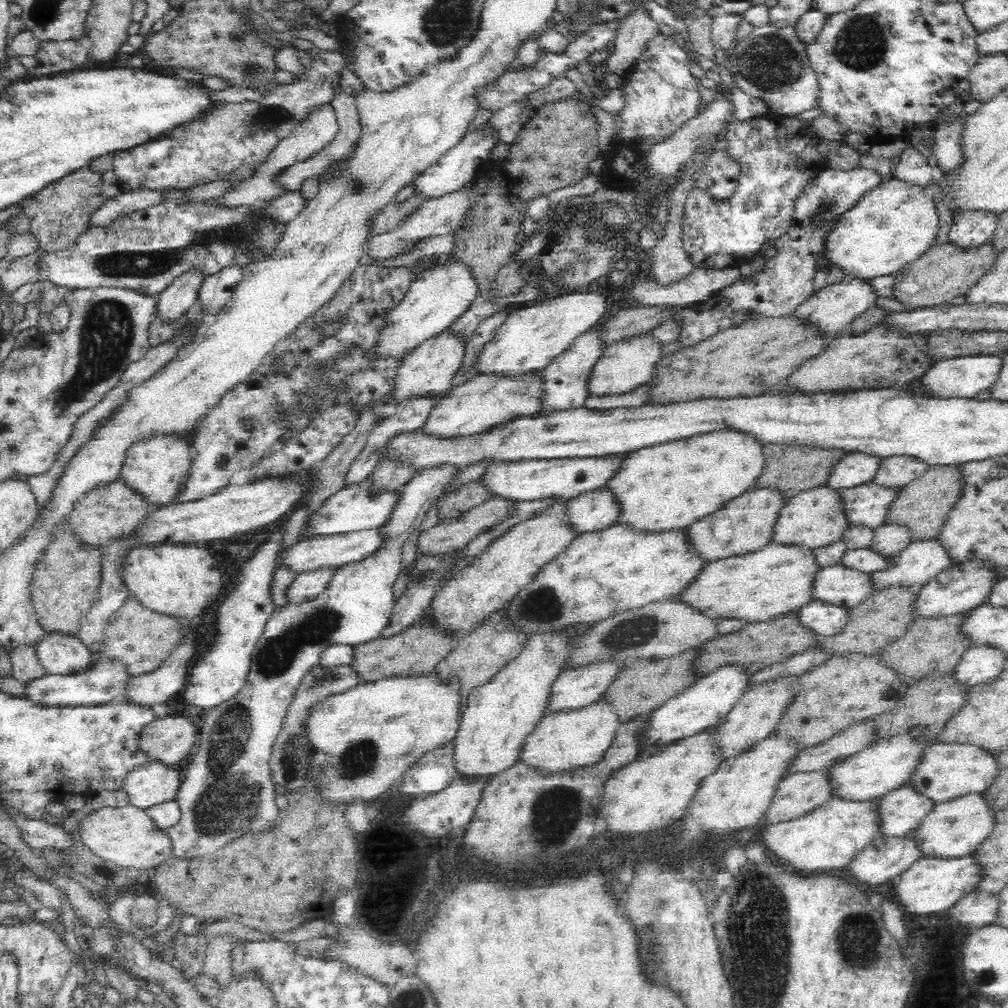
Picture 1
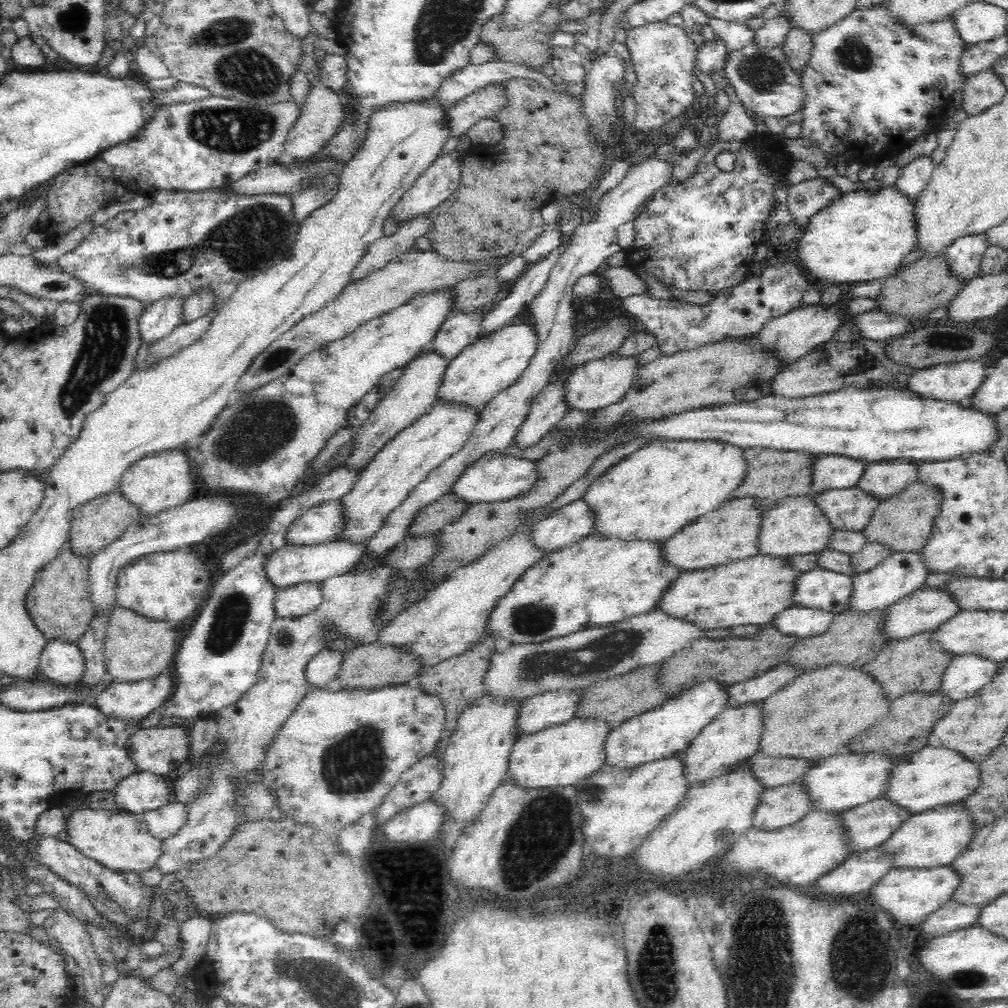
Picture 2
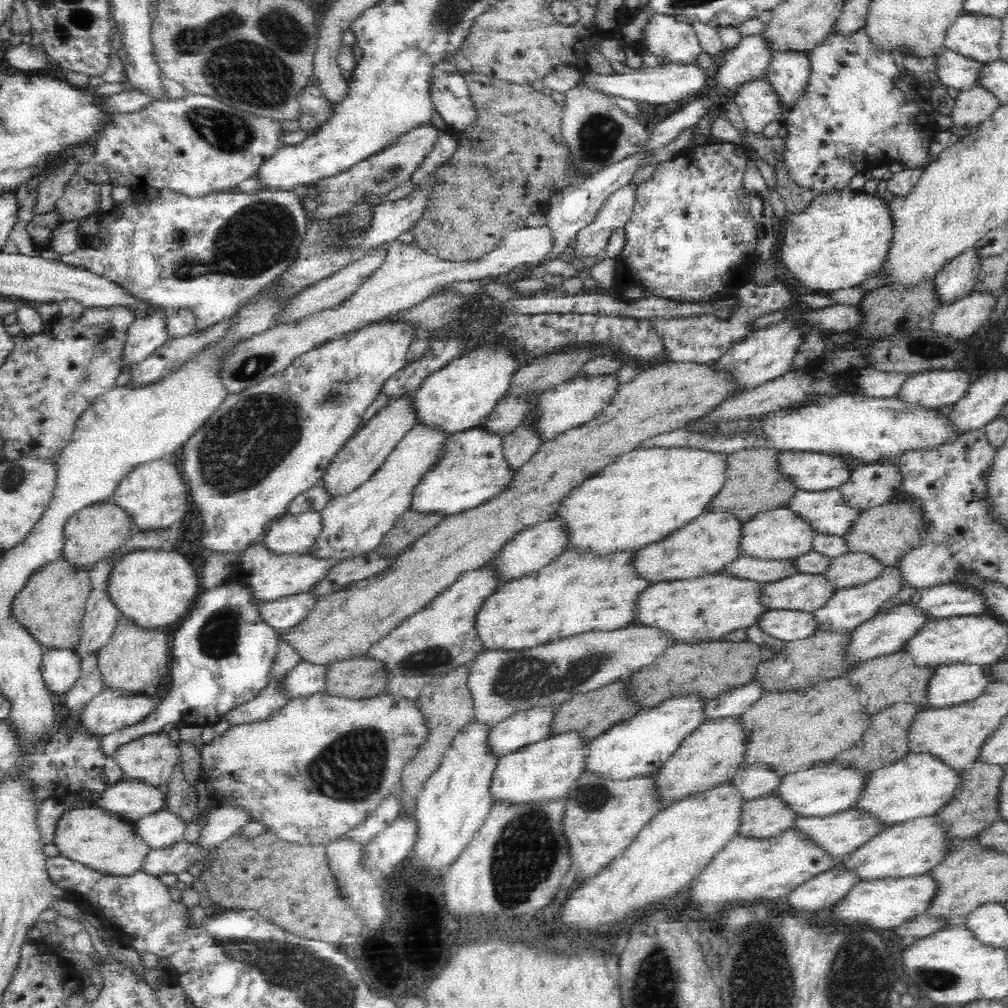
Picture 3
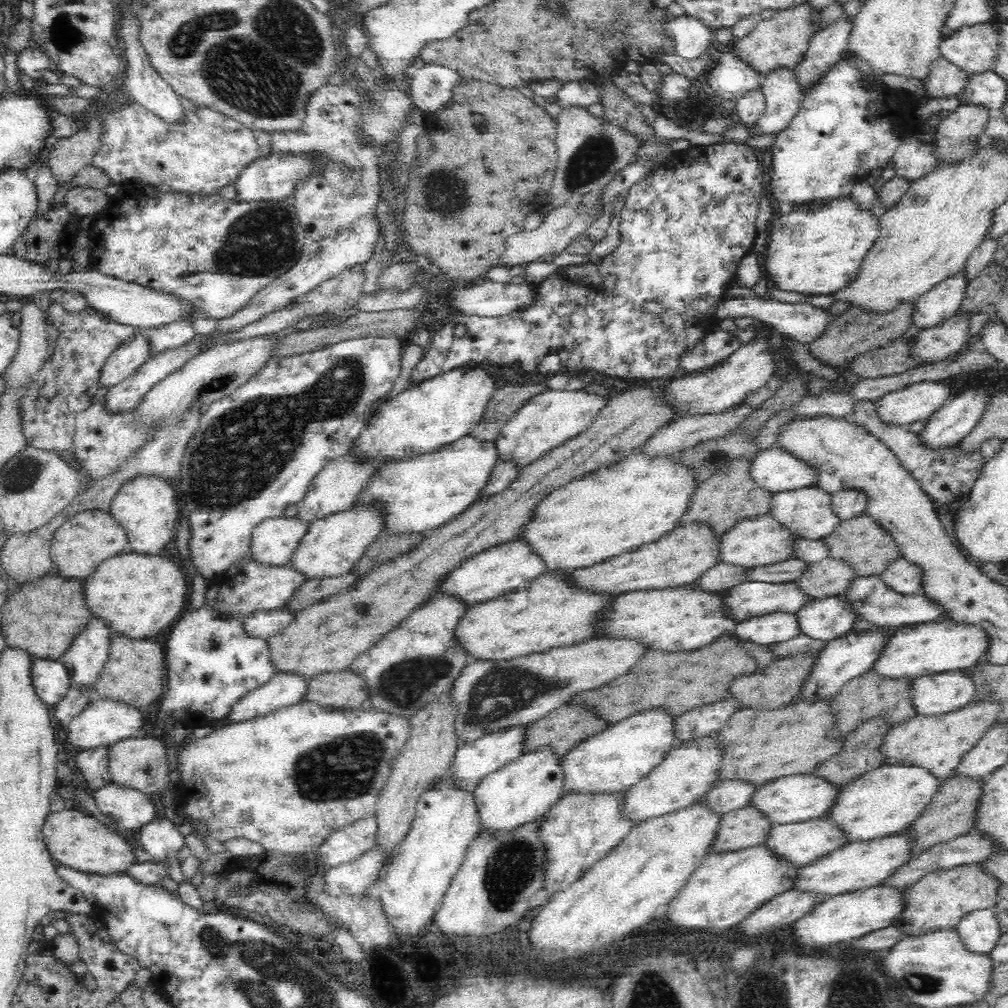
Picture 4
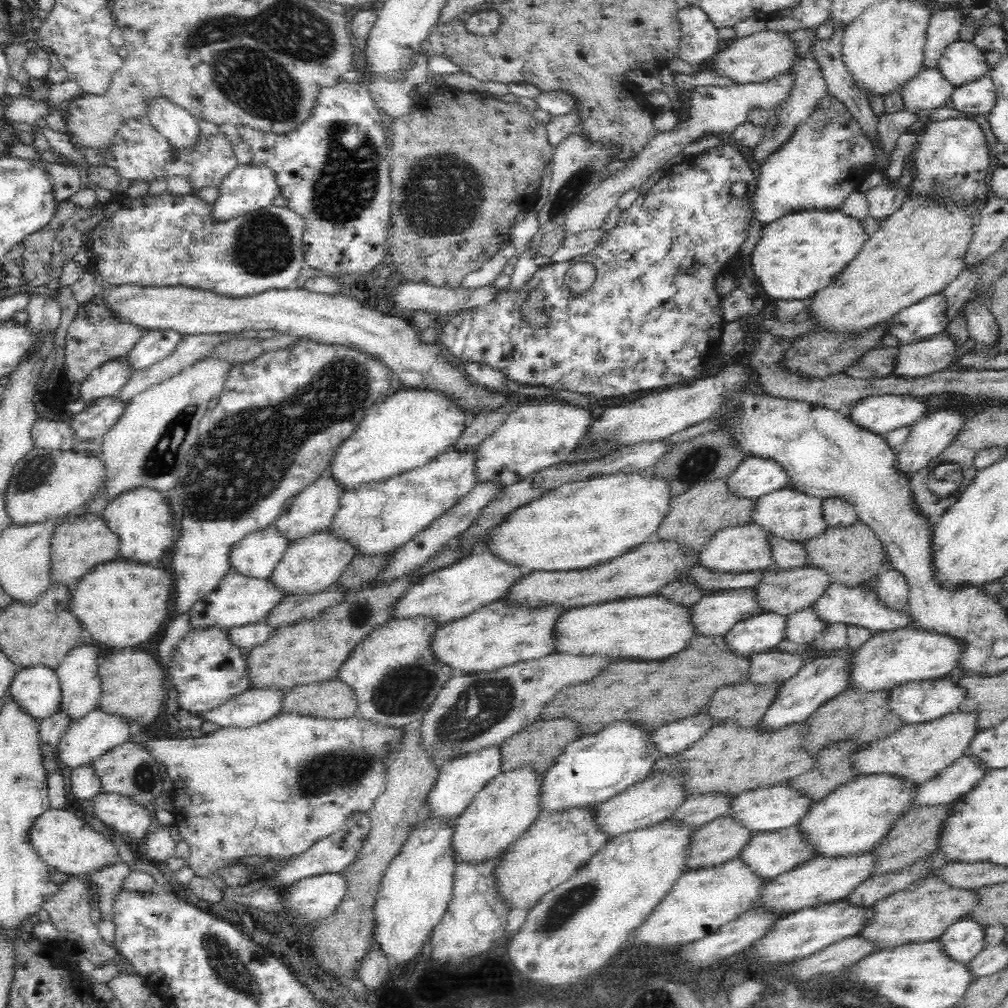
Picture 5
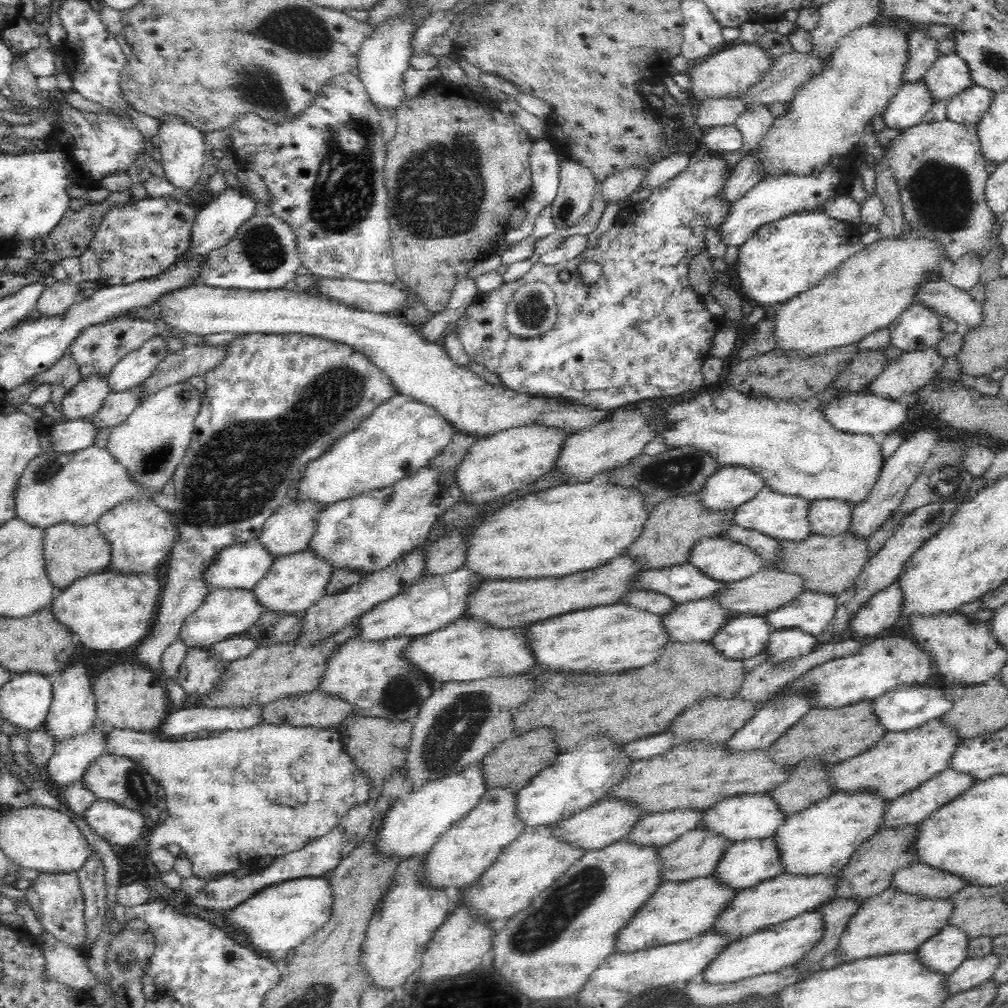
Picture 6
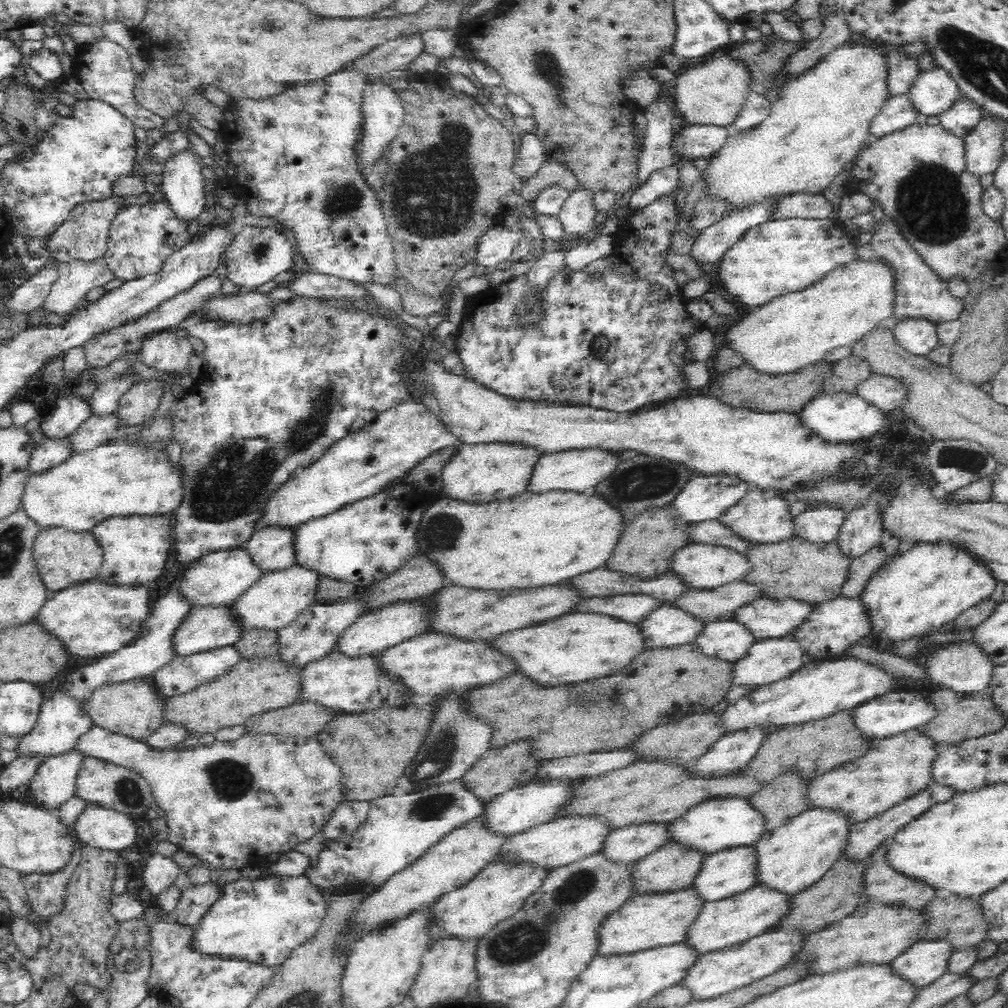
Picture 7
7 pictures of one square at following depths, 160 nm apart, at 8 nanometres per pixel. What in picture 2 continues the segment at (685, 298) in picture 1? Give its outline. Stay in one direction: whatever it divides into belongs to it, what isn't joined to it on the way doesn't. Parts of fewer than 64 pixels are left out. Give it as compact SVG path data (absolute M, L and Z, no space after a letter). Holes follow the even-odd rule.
M626 266L607 267L596 275L602 275L606 279L606 284L620 299L628 296L651 296L645 280Z

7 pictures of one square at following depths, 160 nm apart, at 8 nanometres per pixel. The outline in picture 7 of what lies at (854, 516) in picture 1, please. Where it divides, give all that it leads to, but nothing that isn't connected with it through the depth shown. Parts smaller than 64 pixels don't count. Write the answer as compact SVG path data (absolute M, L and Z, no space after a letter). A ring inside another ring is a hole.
M751 486L746 496L731 506L720 516L720 521L730 527L734 533L740 534L755 543L775 543L796 537L795 517L790 514L791 499L781 495L767 493L758 487Z

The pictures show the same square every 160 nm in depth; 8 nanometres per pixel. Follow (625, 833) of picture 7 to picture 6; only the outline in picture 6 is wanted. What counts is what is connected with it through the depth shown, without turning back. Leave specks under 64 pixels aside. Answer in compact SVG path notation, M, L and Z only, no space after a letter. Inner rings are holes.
M690 807L647 814L640 822L636 822L627 837L644 845L663 847L687 834L689 830L700 827L702 820L704 811Z

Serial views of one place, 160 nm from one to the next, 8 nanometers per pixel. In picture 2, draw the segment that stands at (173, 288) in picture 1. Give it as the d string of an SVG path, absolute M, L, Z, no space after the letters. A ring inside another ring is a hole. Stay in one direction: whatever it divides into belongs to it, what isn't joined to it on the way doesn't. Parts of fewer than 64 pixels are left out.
M174 293L146 304L139 320L142 342L155 343L182 324L184 300L180 293Z

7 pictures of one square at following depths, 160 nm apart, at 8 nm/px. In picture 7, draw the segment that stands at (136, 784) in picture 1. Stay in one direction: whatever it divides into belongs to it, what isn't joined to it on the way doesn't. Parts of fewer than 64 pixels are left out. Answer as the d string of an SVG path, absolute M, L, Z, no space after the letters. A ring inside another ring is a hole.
M89 804L74 824L78 842L104 850L130 852L135 848L136 822L129 814Z

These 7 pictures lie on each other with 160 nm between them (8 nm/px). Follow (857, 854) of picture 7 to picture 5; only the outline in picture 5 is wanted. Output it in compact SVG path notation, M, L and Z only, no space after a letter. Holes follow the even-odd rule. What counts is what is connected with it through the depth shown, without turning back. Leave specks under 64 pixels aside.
M963 754L938 776L917 786L914 806L952 803L970 792L987 771L980 757Z

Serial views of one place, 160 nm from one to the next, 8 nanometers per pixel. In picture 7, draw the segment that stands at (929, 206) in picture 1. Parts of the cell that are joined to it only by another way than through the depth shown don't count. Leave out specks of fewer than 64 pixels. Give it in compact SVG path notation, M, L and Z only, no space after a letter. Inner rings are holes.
M773 219L744 232L740 242L728 249L718 264L718 283L732 294L730 298L736 298L734 302L764 306L774 298L812 286L838 265L856 259L858 245L844 233L839 220Z

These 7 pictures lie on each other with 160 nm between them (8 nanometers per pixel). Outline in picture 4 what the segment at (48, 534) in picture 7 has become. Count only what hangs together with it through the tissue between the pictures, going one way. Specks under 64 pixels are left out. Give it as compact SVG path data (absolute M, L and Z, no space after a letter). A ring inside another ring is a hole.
M88 509L74 513L55 530L49 558L57 574L86 580L106 560L127 552L128 546L127 530L112 516L109 509Z

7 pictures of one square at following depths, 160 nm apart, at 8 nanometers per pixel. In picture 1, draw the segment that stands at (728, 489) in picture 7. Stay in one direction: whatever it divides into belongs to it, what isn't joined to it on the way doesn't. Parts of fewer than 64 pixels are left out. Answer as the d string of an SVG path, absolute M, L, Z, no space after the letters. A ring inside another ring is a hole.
M849 452L832 470L826 485L836 489L854 488L874 481L882 457L866 452Z

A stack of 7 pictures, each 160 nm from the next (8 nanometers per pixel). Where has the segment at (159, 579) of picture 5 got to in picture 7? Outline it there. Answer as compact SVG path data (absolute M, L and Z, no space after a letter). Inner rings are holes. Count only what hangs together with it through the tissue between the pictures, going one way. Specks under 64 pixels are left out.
M91 579L51 594L34 621L60 637L67 652L92 660L132 644L148 621L151 607L148 585L117 586Z

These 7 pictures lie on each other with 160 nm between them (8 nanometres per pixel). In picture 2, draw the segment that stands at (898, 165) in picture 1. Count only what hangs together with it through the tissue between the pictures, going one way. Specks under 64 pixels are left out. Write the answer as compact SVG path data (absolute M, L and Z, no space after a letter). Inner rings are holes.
M918 156L918 158L911 159L910 164L900 168L893 186L916 200L924 192L935 166L932 158L928 156Z

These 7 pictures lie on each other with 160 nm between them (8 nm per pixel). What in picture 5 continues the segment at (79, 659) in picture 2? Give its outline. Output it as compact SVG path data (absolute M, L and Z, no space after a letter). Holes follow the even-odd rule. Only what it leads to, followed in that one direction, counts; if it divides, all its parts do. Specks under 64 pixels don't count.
M36 665L18 668L10 685L8 695L14 696L38 720L60 709L62 688L52 667Z

